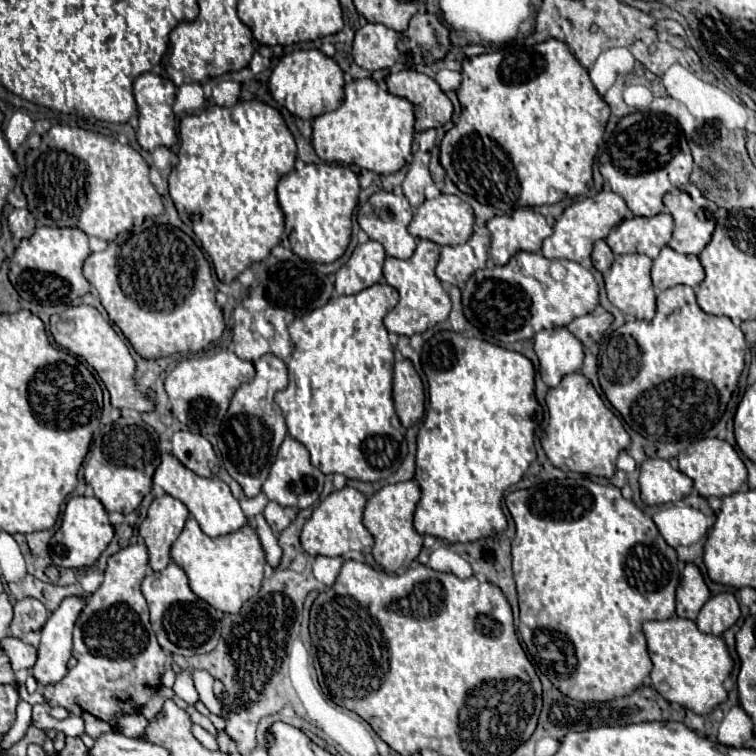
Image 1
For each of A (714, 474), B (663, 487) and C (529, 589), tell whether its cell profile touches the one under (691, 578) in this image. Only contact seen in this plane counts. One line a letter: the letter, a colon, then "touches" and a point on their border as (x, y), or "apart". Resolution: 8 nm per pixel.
A: apart
B: apart
C: touches (674, 593)

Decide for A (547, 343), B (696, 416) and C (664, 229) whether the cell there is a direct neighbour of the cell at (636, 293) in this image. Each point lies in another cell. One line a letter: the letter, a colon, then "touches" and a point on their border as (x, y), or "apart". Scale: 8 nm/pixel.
A: apart
B: touches (653, 315)
C: touches (635, 253)

